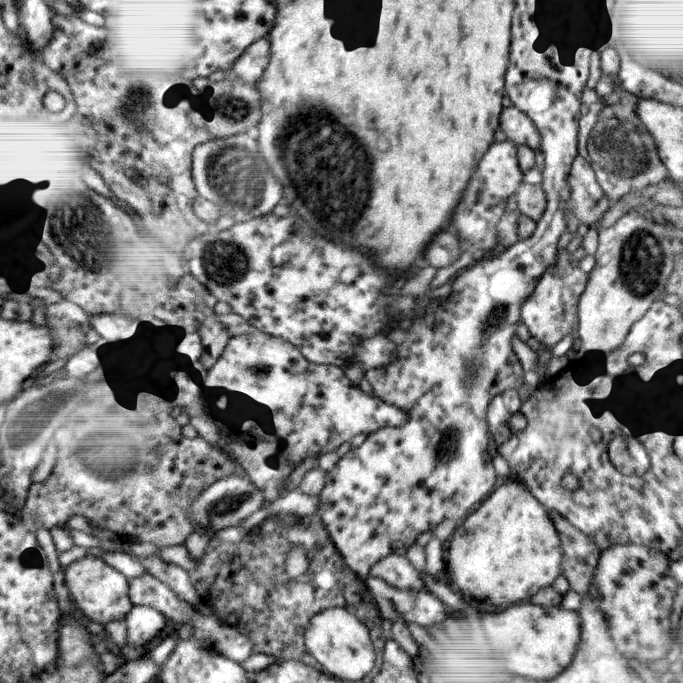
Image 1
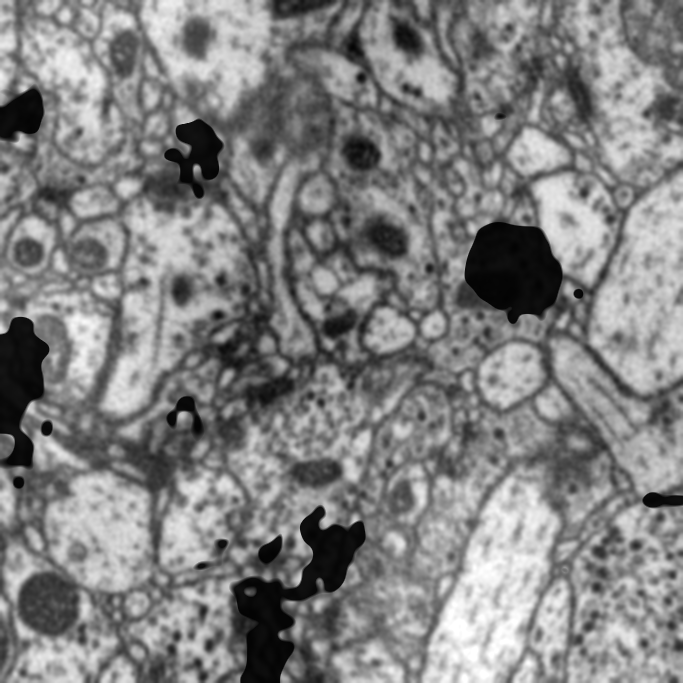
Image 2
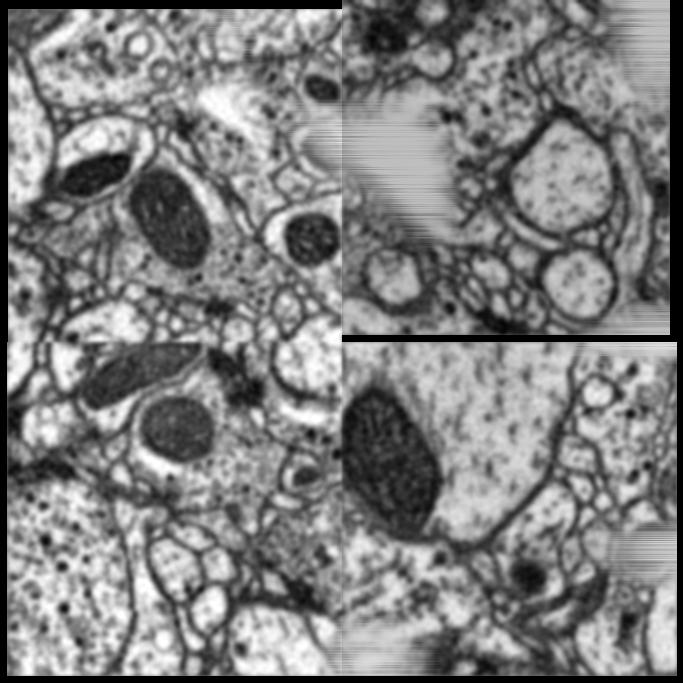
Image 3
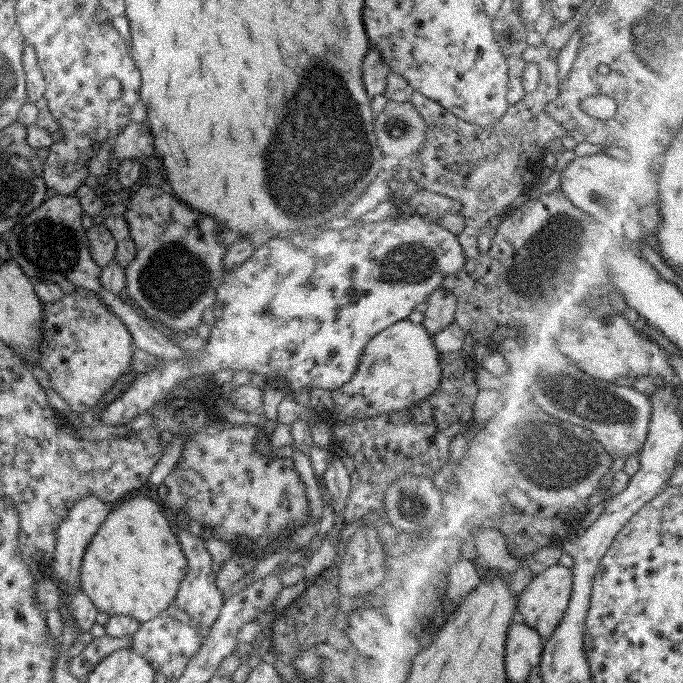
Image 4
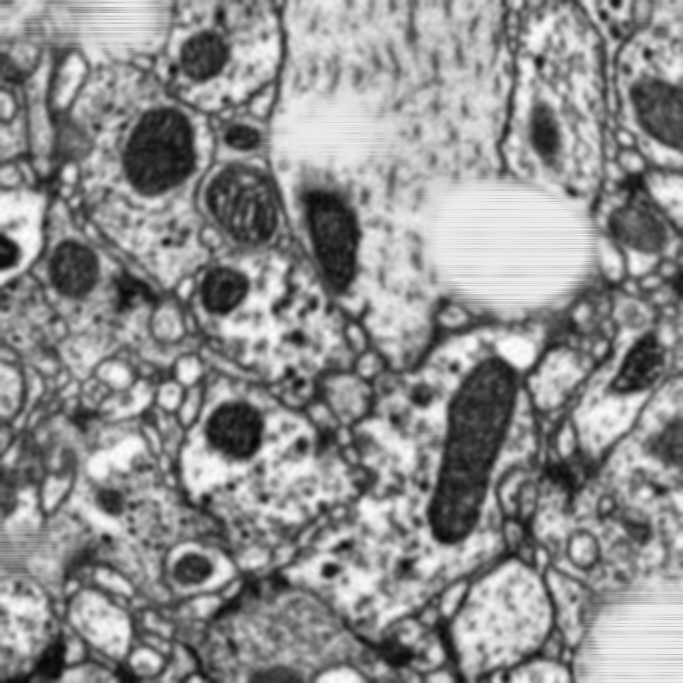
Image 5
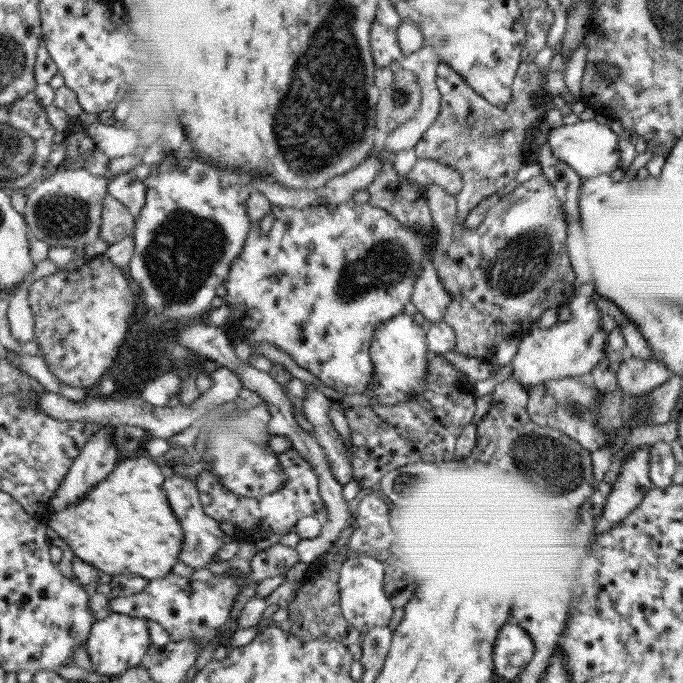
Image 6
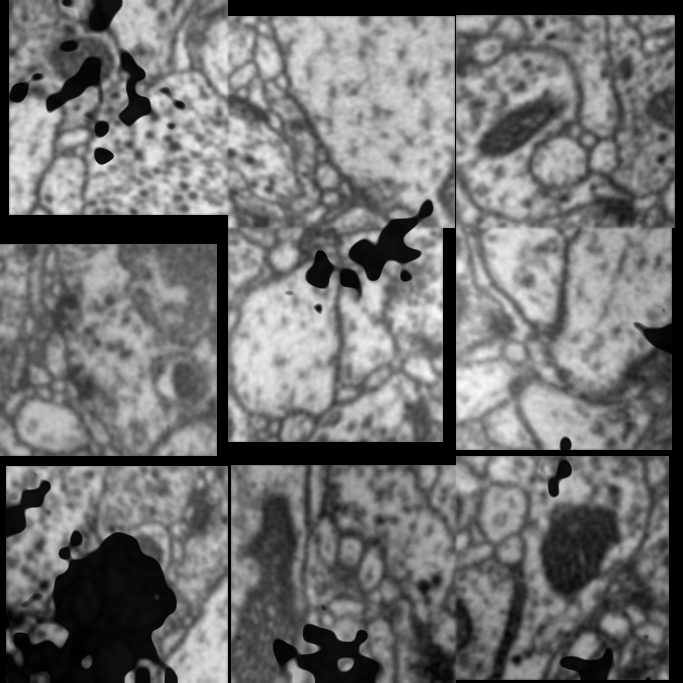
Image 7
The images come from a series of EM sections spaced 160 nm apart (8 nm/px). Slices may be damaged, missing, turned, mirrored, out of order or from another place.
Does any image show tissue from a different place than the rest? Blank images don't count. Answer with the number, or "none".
none

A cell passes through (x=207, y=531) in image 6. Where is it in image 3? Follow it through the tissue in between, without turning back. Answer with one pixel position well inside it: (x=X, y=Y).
(x=482, y=231)

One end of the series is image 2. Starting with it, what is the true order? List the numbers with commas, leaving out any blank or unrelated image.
2, 7, 6, 4, 3, 1, 5

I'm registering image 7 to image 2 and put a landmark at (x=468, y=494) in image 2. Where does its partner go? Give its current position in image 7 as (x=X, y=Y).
(x=203, y=550)

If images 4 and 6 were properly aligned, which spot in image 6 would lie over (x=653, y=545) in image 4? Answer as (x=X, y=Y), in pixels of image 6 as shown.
(x=645, y=559)

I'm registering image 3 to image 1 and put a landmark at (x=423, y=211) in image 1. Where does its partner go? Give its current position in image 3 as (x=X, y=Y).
(x=481, y=543)

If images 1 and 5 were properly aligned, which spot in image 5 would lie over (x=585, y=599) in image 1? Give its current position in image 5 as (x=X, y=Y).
(x=575, y=659)

